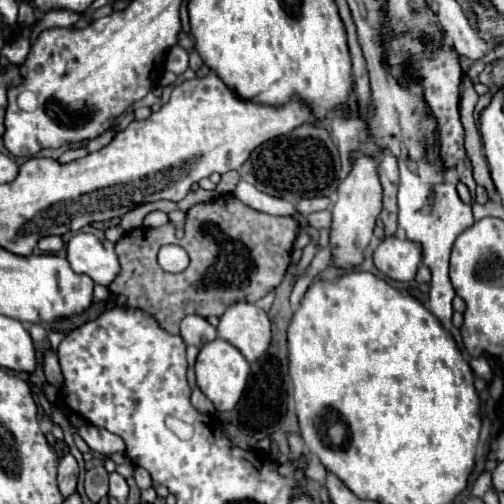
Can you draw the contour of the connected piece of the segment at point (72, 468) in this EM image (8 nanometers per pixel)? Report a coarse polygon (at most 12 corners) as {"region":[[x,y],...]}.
{"region":[[73,455],[57,467],[57,485],[65,499],[75,493],[77,467]]}

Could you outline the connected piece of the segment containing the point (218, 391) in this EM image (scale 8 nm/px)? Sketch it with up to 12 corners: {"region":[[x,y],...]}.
{"region":[[225,339],[201,347],[199,389],[217,411],[231,411],[249,363]]}

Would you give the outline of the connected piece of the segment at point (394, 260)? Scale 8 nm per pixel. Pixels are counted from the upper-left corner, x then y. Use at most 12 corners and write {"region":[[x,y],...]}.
{"region":[[385,237],[373,263],[393,281],[411,281],[421,247]]}

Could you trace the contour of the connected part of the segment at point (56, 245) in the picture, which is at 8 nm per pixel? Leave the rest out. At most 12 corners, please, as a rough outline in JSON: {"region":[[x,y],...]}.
{"region":[[43,237],[39,249],[57,253],[63,247],[61,237]]}

